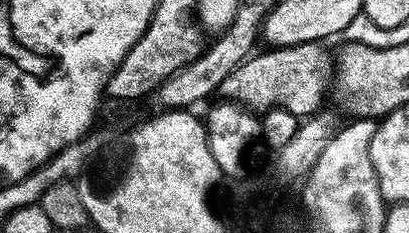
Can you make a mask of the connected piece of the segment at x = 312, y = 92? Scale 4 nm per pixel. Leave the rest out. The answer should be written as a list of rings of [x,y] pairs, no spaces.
[[[317,43],[297,44],[287,48],[271,47],[270,52],[251,55],[220,82],[217,95],[223,101],[233,102],[255,114],[265,114],[271,108],[283,108],[300,118],[315,115],[322,102],[324,76],[322,52]]]

